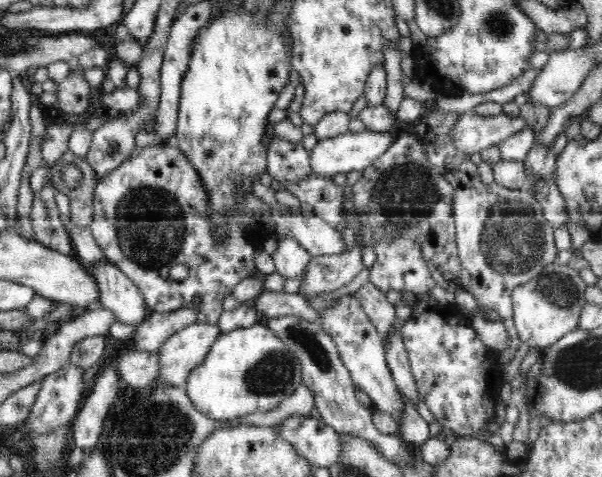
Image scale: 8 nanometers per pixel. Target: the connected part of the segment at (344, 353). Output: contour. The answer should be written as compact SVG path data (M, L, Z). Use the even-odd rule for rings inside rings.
M355 294L343 295L335 308L323 310L321 324L323 330L333 337L342 364L350 373L355 388L359 388L369 395L376 410L390 414L399 425L403 418L403 395L394 382L386 362L384 340L379 336L378 330L370 323L365 315L363 306L357 301Z

